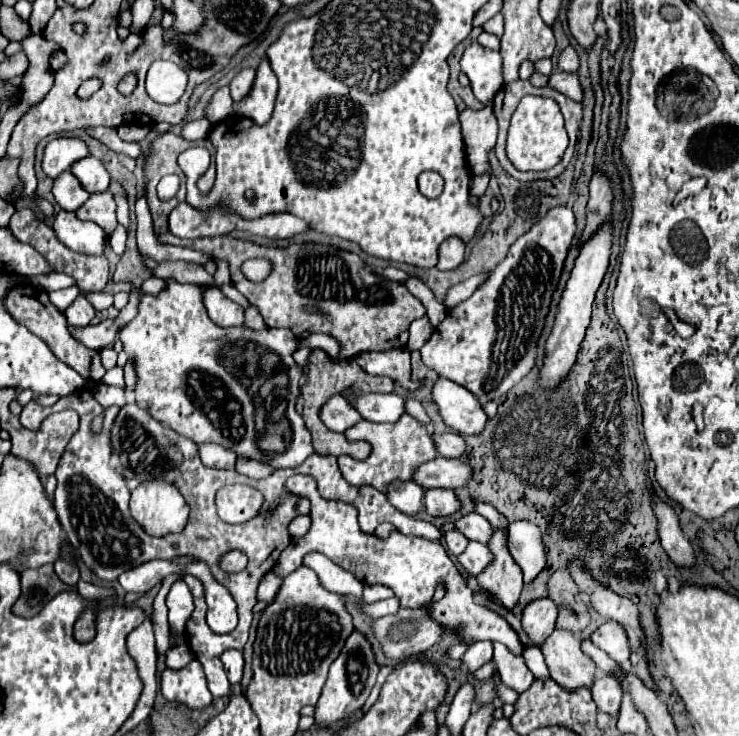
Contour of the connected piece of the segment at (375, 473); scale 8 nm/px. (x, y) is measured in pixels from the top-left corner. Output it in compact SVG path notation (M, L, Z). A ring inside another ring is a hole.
M408 412L402 416L402 420L394 422L394 424L374 424L368 420L362 420L358 424L354 424L344 432L346 438L350 440L364 440L372 446L372 452L366 460L356 460L348 454L338 456L338 466L342 476L352 484L352 486L372 486L376 490L386 492L390 482L396 480L412 480L416 468L428 460L436 458L436 446L434 446L434 438L432 438L432 426L430 424L422 424L418 422L414 416L410 416Z

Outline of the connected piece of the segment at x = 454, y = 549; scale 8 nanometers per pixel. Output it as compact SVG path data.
M458 530L456 532L446 532L446 548L450 550L450 554L460 556L466 546L468 546L468 538L464 538Z

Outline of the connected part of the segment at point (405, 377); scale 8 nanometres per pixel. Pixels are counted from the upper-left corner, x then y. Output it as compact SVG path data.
M390 350L390 352L364 352L354 358L368 374L388 376L394 382L400 382L404 388L412 390L410 382L410 350Z

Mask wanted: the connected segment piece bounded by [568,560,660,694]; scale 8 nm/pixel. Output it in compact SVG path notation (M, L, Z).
M578 560L578 562L572 562L568 570L570 570L572 578L576 580L580 592L588 594L592 608L594 608L598 614L602 614L602 616L606 616L606 618L610 618L610 620L620 622L620 624L626 628L626 634L628 634L628 640L630 640L630 648L632 648L632 656L630 656L630 660L632 660L632 666L634 666L636 676L638 676L648 688L652 688L652 690L656 690L656 692L660 694L660 690L658 690L658 686L654 686L654 678L650 676L650 670L648 670L648 658L646 658L648 650L646 650L646 646L644 646L644 630L642 630L642 626L640 626L640 612L638 612L636 604L630 602L628 598L622 598L622 596L614 594L612 590L606 590L600 582L596 582L596 580L590 576L590 572L586 570L586 566L582 566L580 560Z

